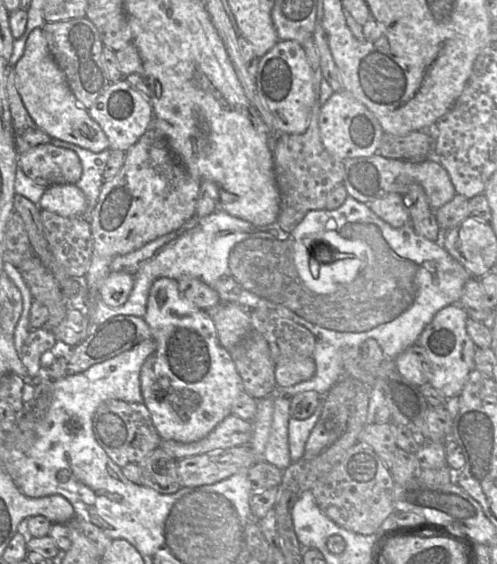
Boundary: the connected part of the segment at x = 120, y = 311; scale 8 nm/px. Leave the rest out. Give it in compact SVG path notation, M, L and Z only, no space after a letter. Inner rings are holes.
M347 197L345 202L337 209L323 209L308 212L303 218L303 220L291 233L287 233L286 231L284 231L277 221L268 225L257 226L248 221L229 215L228 213L219 209L205 216L194 216L178 229L173 230L165 235L162 235L125 255L115 257L109 265L109 271L122 271L132 275L132 277L134 278L134 288L126 303L116 308L111 308L107 306L98 296L98 294L91 294L89 309L89 320L91 322L91 325L101 324L115 316L135 316L143 318L147 311L150 289L157 279L169 278L178 280L182 276L191 276L200 279L201 281L209 285L211 288L216 290L219 294L221 303L237 303L245 306L251 311L268 310L283 318L290 319L306 327L315 336L315 349L311 356L316 366L314 376L308 381L303 381L290 387L276 388L272 391L272 393L267 396L274 397L274 405L269 438L266 443L265 449L262 450L263 446L258 446L259 443L258 441L256 441L256 439L251 439L249 443L249 447L255 454L258 461L263 459L264 461L278 467L281 470L284 470L293 463L289 452L288 442L288 423L291 419L290 404L292 398L299 393L307 391L316 392L320 396L325 395L345 375L342 359L342 352L345 347L358 346L368 339L374 339L379 344L383 354L386 357L395 359L404 350L406 350L408 347L417 342L417 339L423 329L428 323L431 322L434 315L440 309L448 305L459 304L464 285L471 277L468 271L459 262L452 258L449 253L444 249L444 247L441 245L441 240L435 242L417 234L410 223L400 228L394 228L388 223L386 223L384 220L382 220L380 217L378 217L370 209L369 205L361 203L352 197Z

